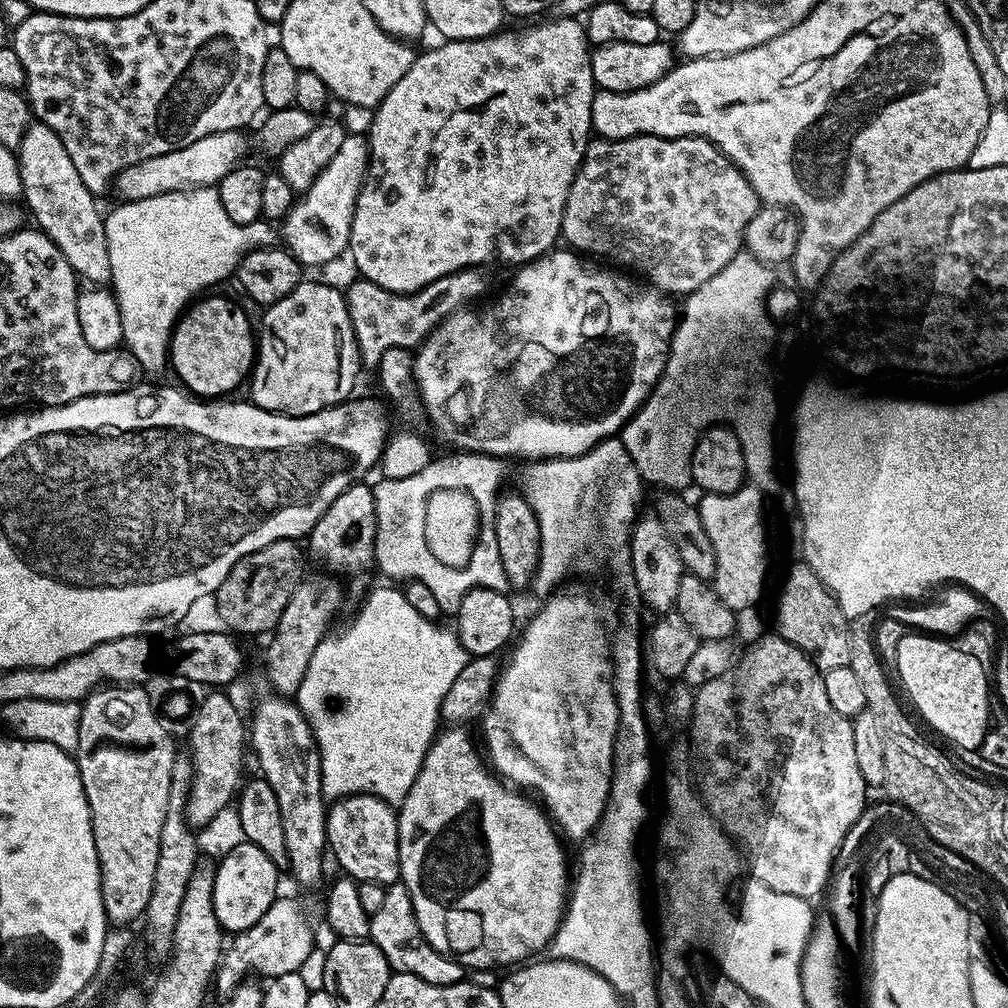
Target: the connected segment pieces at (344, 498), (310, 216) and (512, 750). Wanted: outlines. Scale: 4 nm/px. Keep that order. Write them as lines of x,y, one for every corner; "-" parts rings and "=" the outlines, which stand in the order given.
353,482
328,506
306,537
306,552
313,556
329,573
364,572
373,567
376,555
376,499
369,485
=
345,135
338,154
326,162
326,166
311,186
293,203
288,213
283,216
284,236
282,232
282,244
287,248
295,260
302,266
308,264
328,264
331,260
342,257
348,251
348,239
350,238
350,226
354,218
354,206
360,193
360,183
364,180
365,171
368,169
368,141
363,135
=
564,591
551,593
552,604
542,605
525,626
520,641
511,645
512,653
491,685
490,699
482,716
484,748
488,751
487,763
497,777
517,789
537,792
552,824
565,837
583,842
592,835
608,797
618,721
612,689
610,632
604,629
604,612
594,597
584,592

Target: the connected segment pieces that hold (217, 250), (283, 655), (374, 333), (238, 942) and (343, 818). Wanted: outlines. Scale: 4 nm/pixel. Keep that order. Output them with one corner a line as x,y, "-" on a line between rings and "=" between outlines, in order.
216,186
185,188
182,192
154,194
154,198
120,202
117,205
112,213
104,216
112,271
110,288
120,311
122,334
128,352
134,354
136,367
143,375
145,372
148,376
156,376
163,368
169,367
172,330
184,309
208,290
203,288
208,288
235,273
241,257
257,248
261,229
233,222
222,206
220,189
=
305,575
301,579
294,594
290,594
290,602
286,602
286,610
282,610
282,618
278,618
270,633
272,641
264,648
264,676
272,687
269,689
277,696
295,697
306,666
310,666
314,650
318,650
326,635
325,628
340,606
339,586
330,580
331,577
325,577
=
464,268
446,278
438,278
438,282
430,282
430,286
422,286
417,292
382,290
374,282
356,278
344,292
344,305
350,314
361,361
376,366
388,348
412,350
423,344
429,332
449,313
463,309
467,300
476,300
487,290
488,280
482,273
475,268
=
277,898
270,910
266,910
266,914
262,914
262,918
258,918
258,922
250,926
250,930
235,933
231,940
223,949
220,962
216,965
214,988
216,984
221,994
232,992
245,978
251,977
248,976
251,972
257,972
265,978
298,972
314,947
312,928
308,925
307,918
296,909
294,901
284,898
=
343,796
327,809
324,821
330,856
340,863
345,877
361,884
395,884
400,879
397,809
376,796

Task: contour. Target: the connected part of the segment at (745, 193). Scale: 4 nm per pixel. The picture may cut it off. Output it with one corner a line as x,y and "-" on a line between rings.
631,136
625,140
596,138
589,143
588,149
584,151
580,169
570,186
570,194
566,194
566,210
562,214
560,234
563,243
568,243
565,245
569,249
580,254
591,254
593,257
601,256
601,258
596,258
604,262
617,260
618,263
625,264
625,266
620,265
625,269
637,268
641,272
639,275
657,292
671,294
673,297
680,295
683,297
689,292
698,290
698,286
702,286
702,282
708,282
714,274
718,274
718,270
722,270
732,258
741,252
746,222
750,222
750,218
754,218
754,214
761,207
762,202
756,196
754,186
750,186
750,182
742,174
742,170
738,170
738,166
734,166
734,162
730,162
730,158
726,158
726,154
722,154
722,150
715,148
709,140
705,140
702,136
675,136
672,140
665,136

